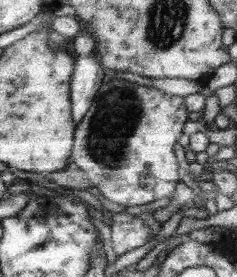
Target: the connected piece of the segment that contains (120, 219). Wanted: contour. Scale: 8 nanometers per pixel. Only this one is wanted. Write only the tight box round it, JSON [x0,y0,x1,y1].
[110,212,151,255]

